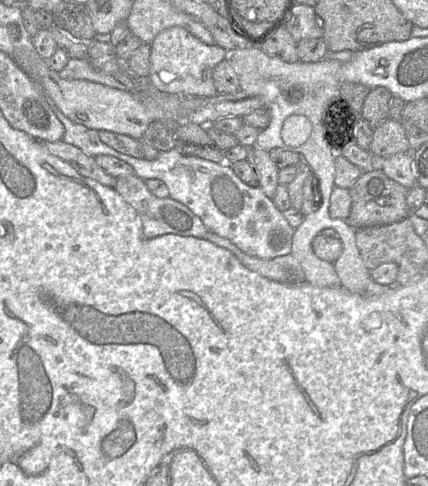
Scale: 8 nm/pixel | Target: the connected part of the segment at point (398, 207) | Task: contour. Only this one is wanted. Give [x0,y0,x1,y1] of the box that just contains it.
[347,170,410,229]

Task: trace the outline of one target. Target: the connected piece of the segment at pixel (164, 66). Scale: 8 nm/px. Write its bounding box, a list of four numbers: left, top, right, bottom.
[148,26,228,98]

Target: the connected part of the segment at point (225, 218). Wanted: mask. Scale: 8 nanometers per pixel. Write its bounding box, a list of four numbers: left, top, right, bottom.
[52,105,295,259]

